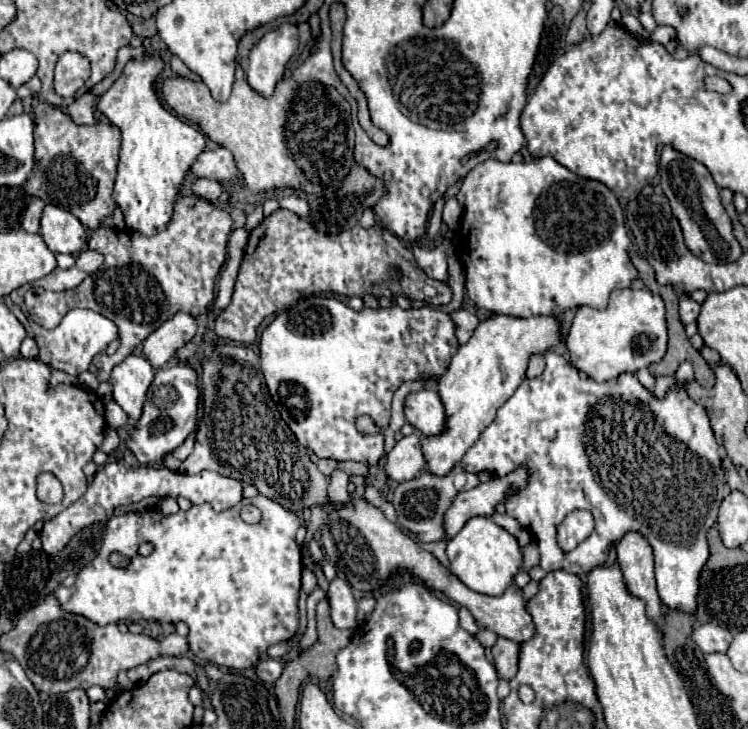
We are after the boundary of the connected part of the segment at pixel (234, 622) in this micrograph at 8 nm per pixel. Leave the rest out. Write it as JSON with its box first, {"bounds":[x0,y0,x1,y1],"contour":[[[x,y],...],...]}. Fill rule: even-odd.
{"bounds":[56,495,302,669],"contour":[[[256,495],[248,499],[248,503],[262,511],[262,521],[256,525],[248,525],[240,519],[242,505],[234,505],[220,513],[216,513],[210,503],[202,503],[174,515],[164,515],[158,507],[114,515],[106,525],[100,555],[78,573],[76,583],[66,593],[66,601],[56,591],[62,609],[84,615],[98,625],[140,619],[174,625],[182,621],[190,627],[190,651],[198,661],[208,661],[228,669],[248,669],[256,665],[270,645],[288,641],[298,631],[302,553],[296,543],[296,531],[302,523],[296,513],[280,507],[280,503],[266,495]],[[142,543],[154,545],[150,555],[138,553]],[[110,553],[122,553],[128,557],[128,565],[112,565],[108,561]]]}

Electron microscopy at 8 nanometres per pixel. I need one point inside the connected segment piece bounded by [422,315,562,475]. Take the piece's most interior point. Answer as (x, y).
(485, 372)

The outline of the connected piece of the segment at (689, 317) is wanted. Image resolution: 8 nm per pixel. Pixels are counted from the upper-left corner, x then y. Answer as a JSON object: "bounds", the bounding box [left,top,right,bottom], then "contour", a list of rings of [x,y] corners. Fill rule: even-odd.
{"bounds":[680,293,700,325],"contour":[[[682,293],[680,295],[680,317],[682,317],[684,325],[688,325],[690,321],[694,321],[698,317],[698,313],[700,313],[700,305],[692,297],[688,297],[686,293]]]}

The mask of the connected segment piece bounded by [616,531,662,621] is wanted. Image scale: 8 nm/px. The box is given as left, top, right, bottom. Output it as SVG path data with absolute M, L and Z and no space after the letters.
M628 531L624 539L618 541L616 553L628 591L644 599L648 617L658 621L662 613L660 613L660 597L656 593L652 547L648 539L644 539L644 535L640 535L638 531Z

